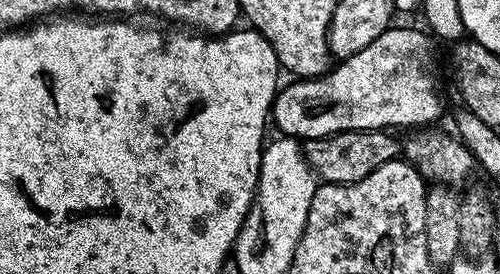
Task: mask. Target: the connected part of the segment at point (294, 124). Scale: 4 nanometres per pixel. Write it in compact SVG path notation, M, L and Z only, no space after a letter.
M390 26L371 44L349 58L342 59L329 73L318 79L300 79L274 95L271 118L282 135L309 141L351 130L380 130L432 125L441 114L441 98L435 86L434 37L424 29Z

